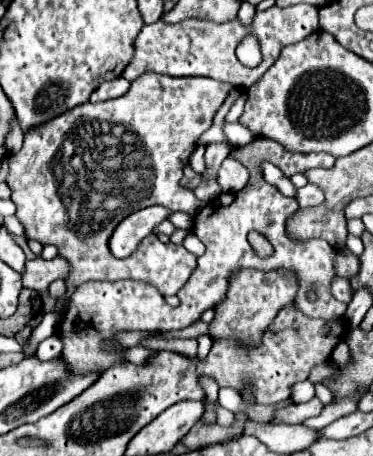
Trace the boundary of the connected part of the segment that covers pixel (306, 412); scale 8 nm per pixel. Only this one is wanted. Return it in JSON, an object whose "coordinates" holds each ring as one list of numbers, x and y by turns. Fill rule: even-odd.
{"coordinates":[[312,398,306,404,288,404,274,412,272,422,274,424,278,424,278,422,280,424,302,424,304,420,318,416,322,412,322,408,324,408,324,404,318,398]]}

